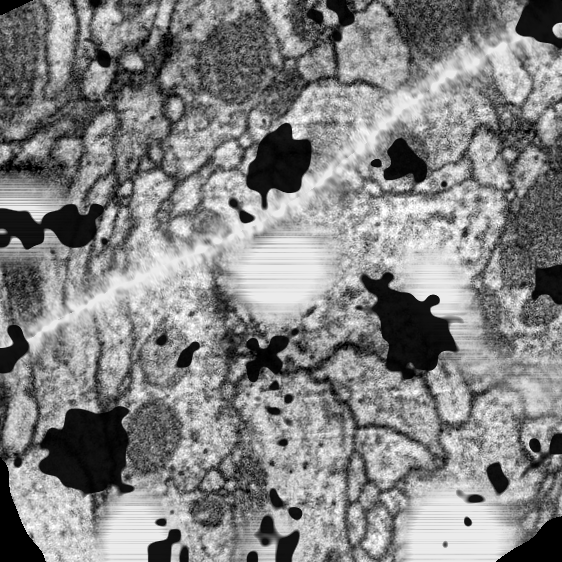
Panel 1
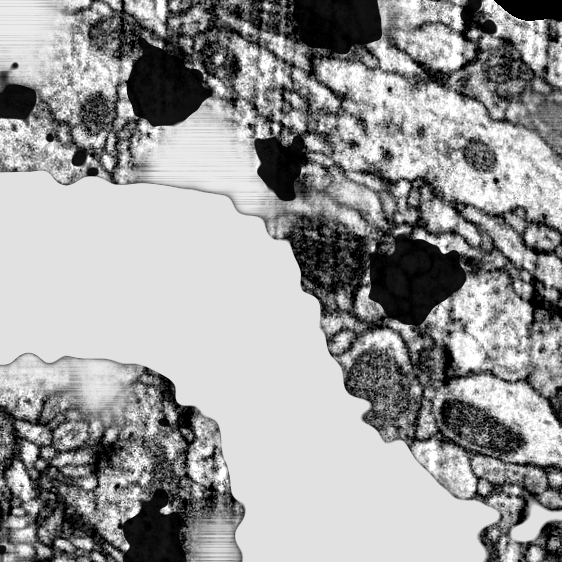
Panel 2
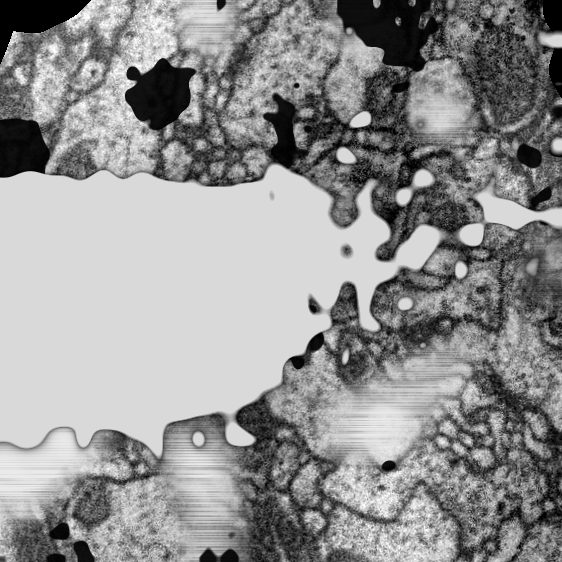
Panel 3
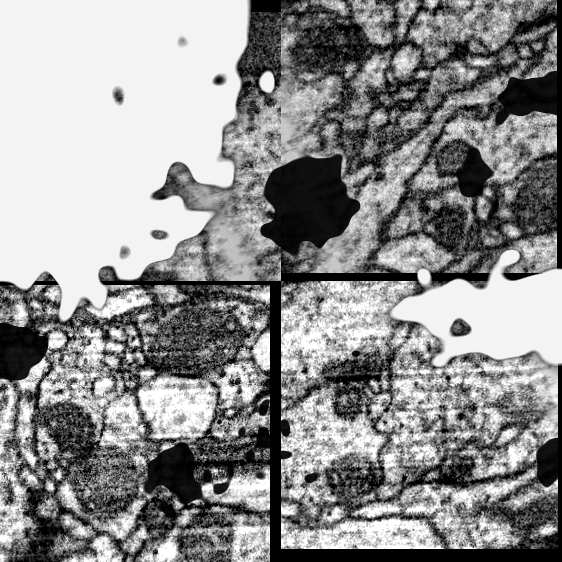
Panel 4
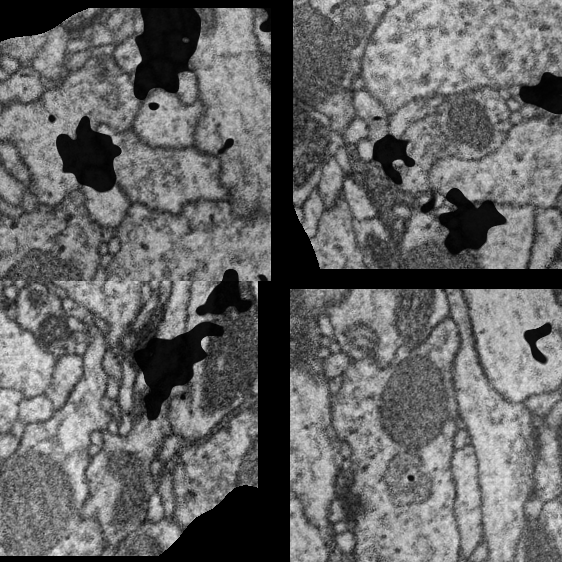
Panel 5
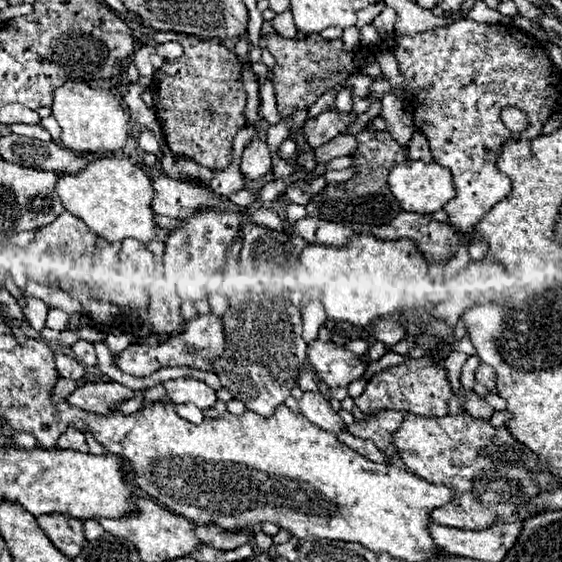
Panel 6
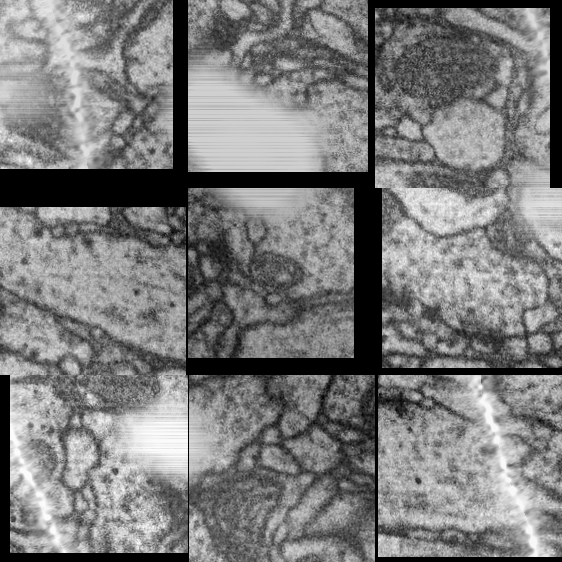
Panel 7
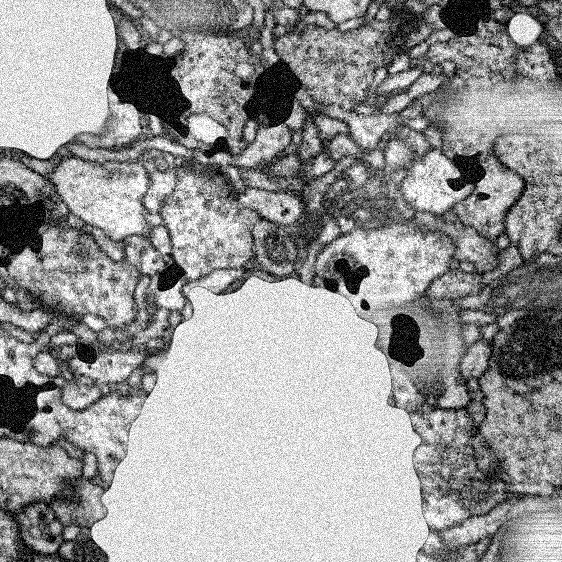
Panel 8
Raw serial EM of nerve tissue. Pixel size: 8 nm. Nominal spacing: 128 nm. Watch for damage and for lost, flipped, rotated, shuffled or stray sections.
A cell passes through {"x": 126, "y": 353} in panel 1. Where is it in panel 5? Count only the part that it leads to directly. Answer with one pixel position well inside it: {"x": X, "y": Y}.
{"x": 467, "y": 500}

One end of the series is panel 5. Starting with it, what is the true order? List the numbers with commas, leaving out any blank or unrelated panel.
5, 1, 4, 2, 7, 3, 8, 6

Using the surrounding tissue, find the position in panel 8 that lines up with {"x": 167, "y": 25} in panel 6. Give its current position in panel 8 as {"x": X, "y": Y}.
{"x": 180, "y": 25}

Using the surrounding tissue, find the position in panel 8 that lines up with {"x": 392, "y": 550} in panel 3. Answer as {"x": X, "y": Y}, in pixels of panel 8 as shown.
{"x": 554, "y": 180}

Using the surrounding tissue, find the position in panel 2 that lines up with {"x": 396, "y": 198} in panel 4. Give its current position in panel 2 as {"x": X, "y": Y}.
{"x": 431, "y": 106}

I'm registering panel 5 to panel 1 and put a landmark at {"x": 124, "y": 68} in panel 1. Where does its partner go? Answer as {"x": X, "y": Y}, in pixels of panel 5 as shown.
{"x": 146, "y": 477}

